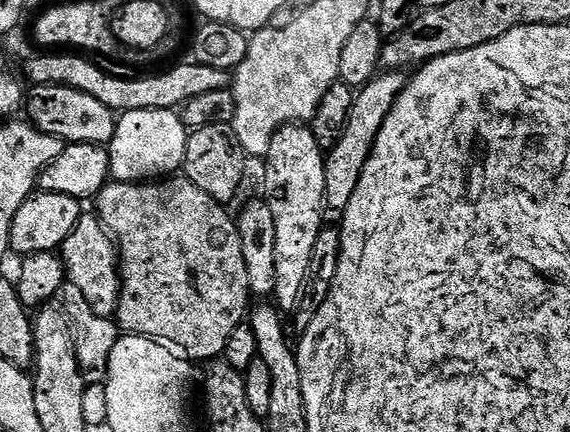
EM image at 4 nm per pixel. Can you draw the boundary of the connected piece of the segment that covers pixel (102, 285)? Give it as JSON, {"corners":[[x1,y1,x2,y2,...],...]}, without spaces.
{"corners":[[93,213,82,214,79,225,75,225,71,237,67,237,67,241,59,249,59,254,65,262,68,282,73,283,79,293,83,293,87,305,91,305,91,309,99,313,99,317,113,319,121,296,119,252,113,236,100,218]]}

